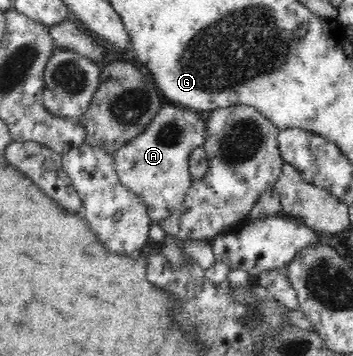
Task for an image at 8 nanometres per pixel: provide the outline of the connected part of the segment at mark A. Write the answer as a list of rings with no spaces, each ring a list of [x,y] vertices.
[[[170,102],[158,110],[147,132],[114,154],[121,181],[147,205],[154,227],[173,215],[185,201],[194,182],[189,162],[193,150],[207,145],[208,131],[207,120],[200,112]]]

